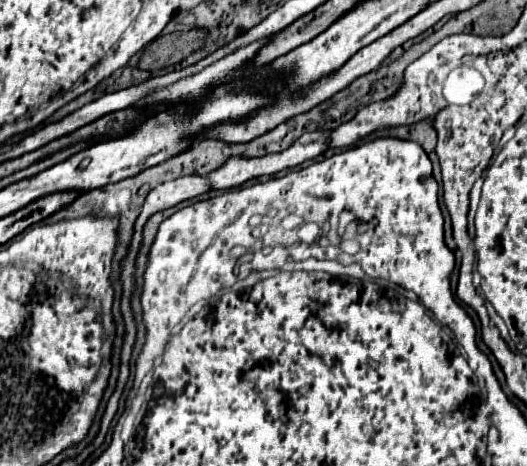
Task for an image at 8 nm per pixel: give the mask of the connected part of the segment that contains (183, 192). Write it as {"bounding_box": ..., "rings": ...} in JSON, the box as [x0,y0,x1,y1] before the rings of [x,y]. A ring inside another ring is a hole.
{"bounding_box":[135,176,211,242],"rings":[[[183,176],[183,178],[177,178],[173,182],[165,182],[157,188],[153,188],[141,208],[141,214],[139,214],[139,220],[135,224],[135,230],[137,230],[137,238],[135,242],[139,240],[141,242],[141,232],[143,232],[143,226],[145,222],[155,214],[155,212],[161,212],[165,208],[171,208],[171,206],[177,206],[181,204],[183,200],[191,200],[199,194],[205,194],[211,190],[211,182],[205,178],[205,176]]]}

